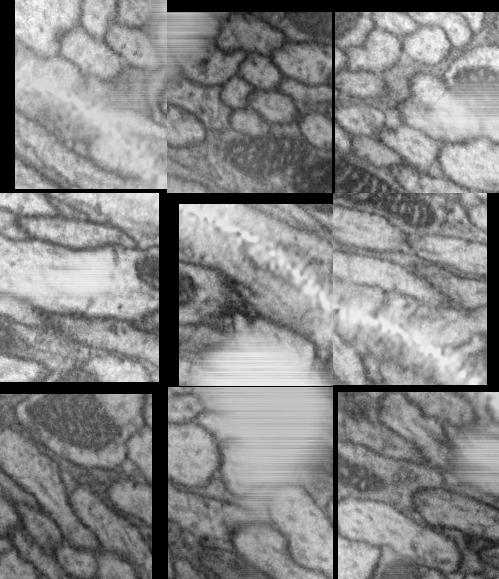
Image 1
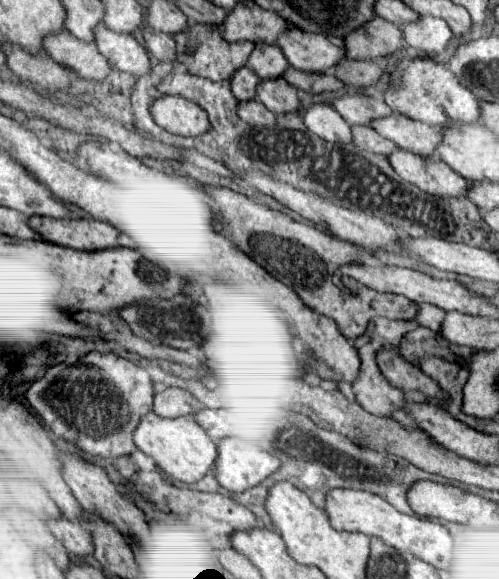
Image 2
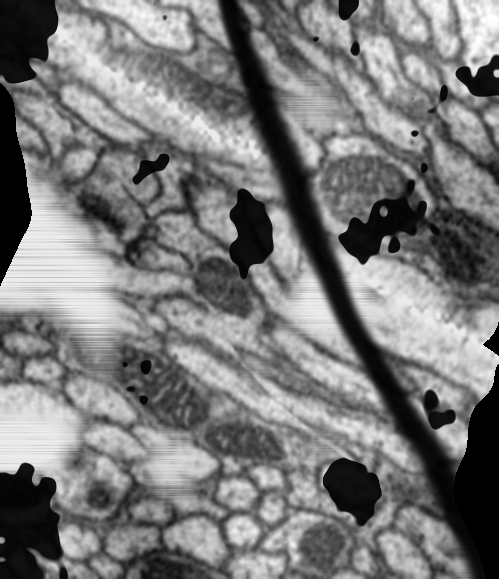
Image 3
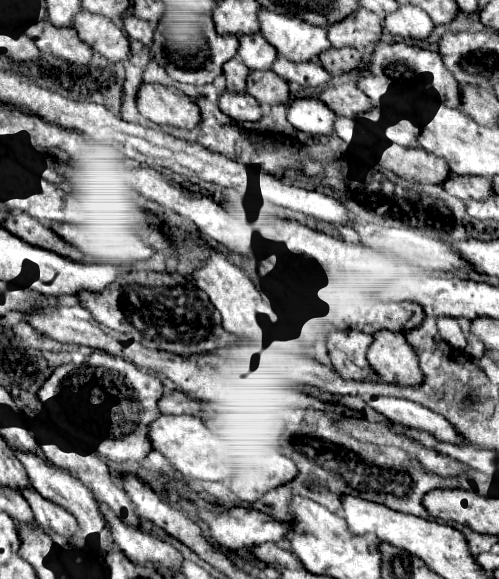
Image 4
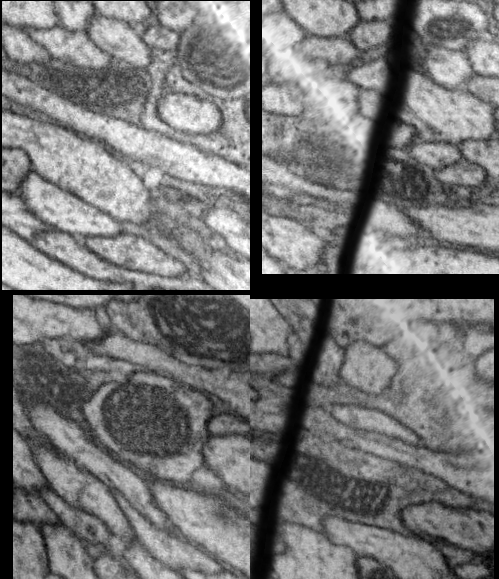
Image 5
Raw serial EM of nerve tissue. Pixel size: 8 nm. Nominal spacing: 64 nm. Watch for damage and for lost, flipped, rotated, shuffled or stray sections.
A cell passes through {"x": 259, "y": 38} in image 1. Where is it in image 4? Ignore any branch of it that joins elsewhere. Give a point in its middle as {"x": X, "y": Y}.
{"x": 238, "y": 15}

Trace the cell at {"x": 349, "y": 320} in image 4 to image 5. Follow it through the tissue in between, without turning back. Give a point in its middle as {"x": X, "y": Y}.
{"x": 345, "y": 311}

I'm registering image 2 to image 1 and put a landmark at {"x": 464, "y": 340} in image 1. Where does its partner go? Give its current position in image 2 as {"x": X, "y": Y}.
{"x": 489, "y": 345}

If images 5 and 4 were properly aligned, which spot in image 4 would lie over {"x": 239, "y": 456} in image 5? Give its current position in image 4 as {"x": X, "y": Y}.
{"x": 193, "y": 437}

